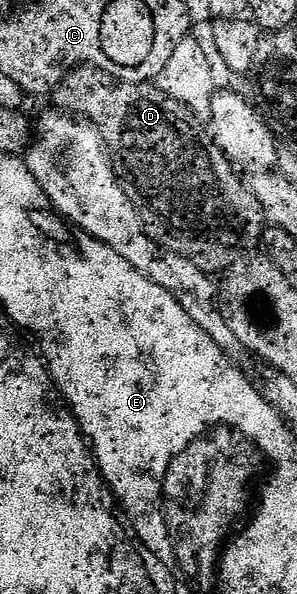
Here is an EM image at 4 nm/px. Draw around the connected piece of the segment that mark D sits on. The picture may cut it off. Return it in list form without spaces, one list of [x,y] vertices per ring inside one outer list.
[[[77,66],[70,72],[73,73],[58,88],[56,85],[52,89],[51,97],[53,96],[54,102],[57,103],[54,105],[58,109],[73,113],[74,116],[84,116],[89,123],[95,125],[100,130],[101,136],[105,139],[105,146],[109,150],[109,159],[113,161],[117,175],[125,186],[127,198],[131,198],[131,202],[139,214],[140,224],[143,226],[144,232],[155,242],[162,244],[167,250],[171,250],[175,254],[179,254],[183,258],[195,262],[195,266],[199,266],[204,272],[217,274],[217,271],[220,273],[222,270],[232,269],[238,263],[236,260],[260,238],[261,227],[266,227],[267,221],[263,210],[259,206],[259,202],[255,198],[255,194],[251,194],[248,183],[244,179],[237,180],[236,174],[233,173],[234,165],[231,163],[229,157],[213,143],[206,125],[198,119],[198,116],[187,105],[164,93],[161,88],[157,87],[156,83],[132,84],[126,80],[116,80],[115,77],[107,74],[101,68],[94,68],[92,66]]]

